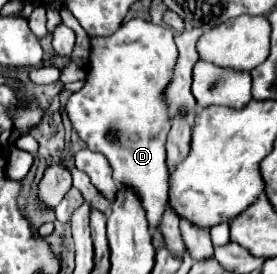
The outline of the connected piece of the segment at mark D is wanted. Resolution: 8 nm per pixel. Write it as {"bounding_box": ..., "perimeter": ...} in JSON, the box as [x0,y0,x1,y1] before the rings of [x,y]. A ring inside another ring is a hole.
{"bounding_box":[66,18,176,248],"perimeter":[[[132,18],[114,36],[92,38],[86,86],[74,92],[66,104],[68,118],[86,146],[108,158],[118,184],[132,186],[138,192],[156,248],[164,246],[158,226],[168,200],[164,142],[170,122],[164,88],[172,80],[176,56],[174,32],[168,26]]]}

